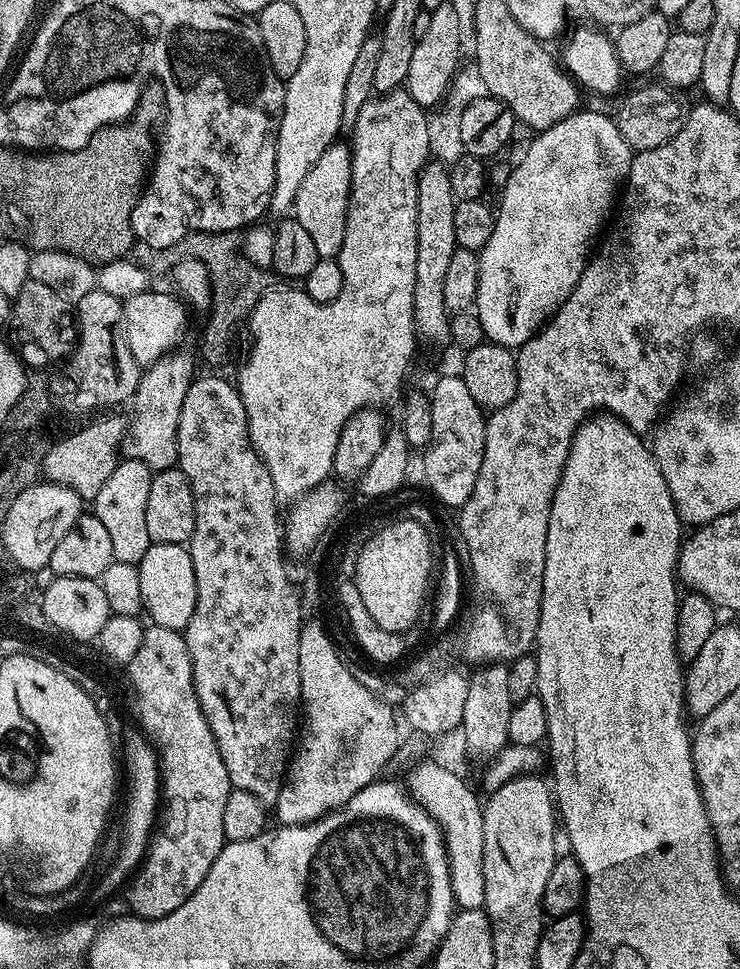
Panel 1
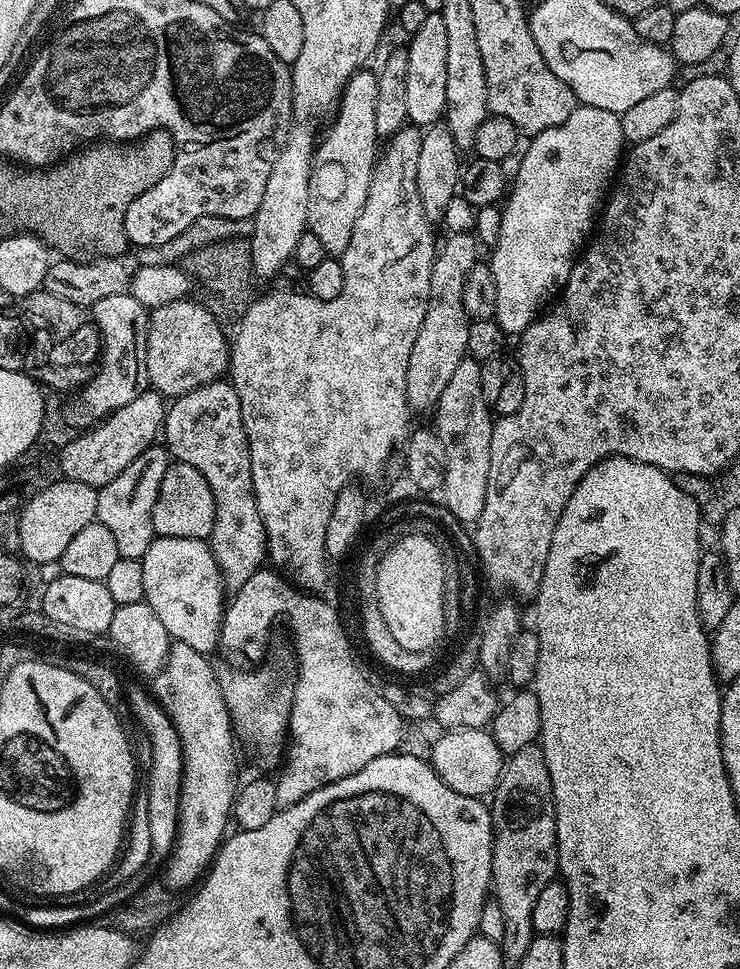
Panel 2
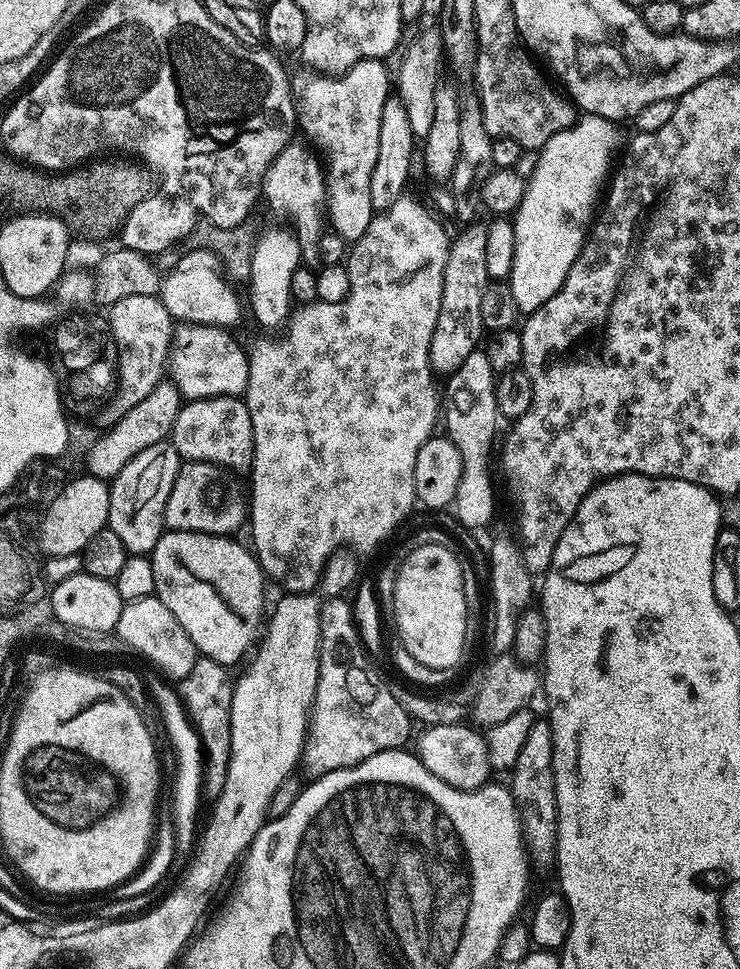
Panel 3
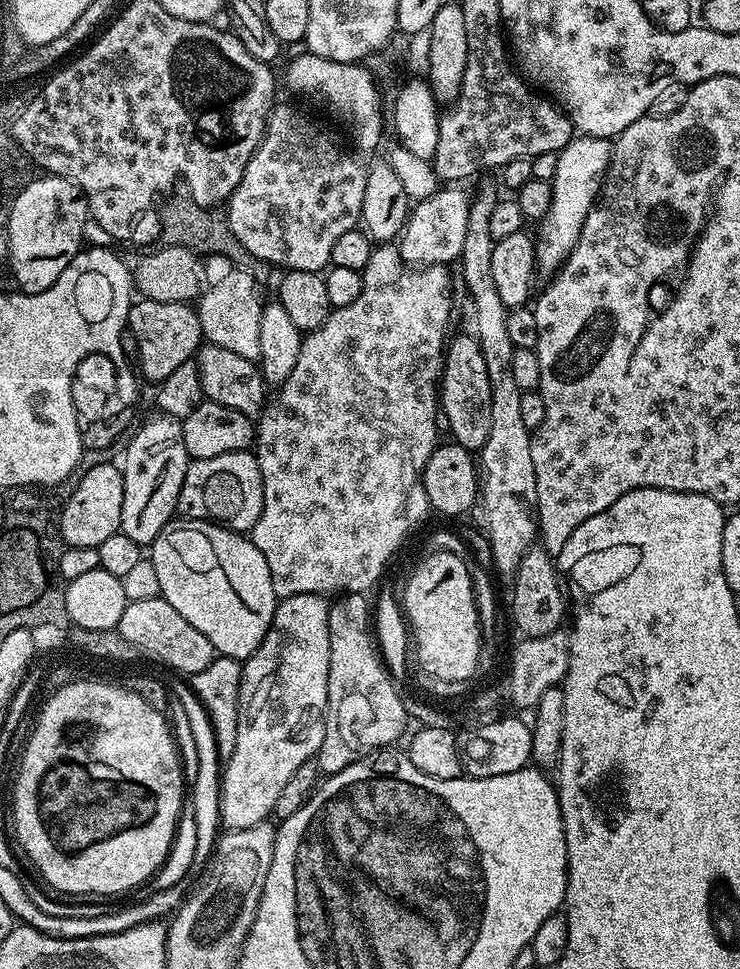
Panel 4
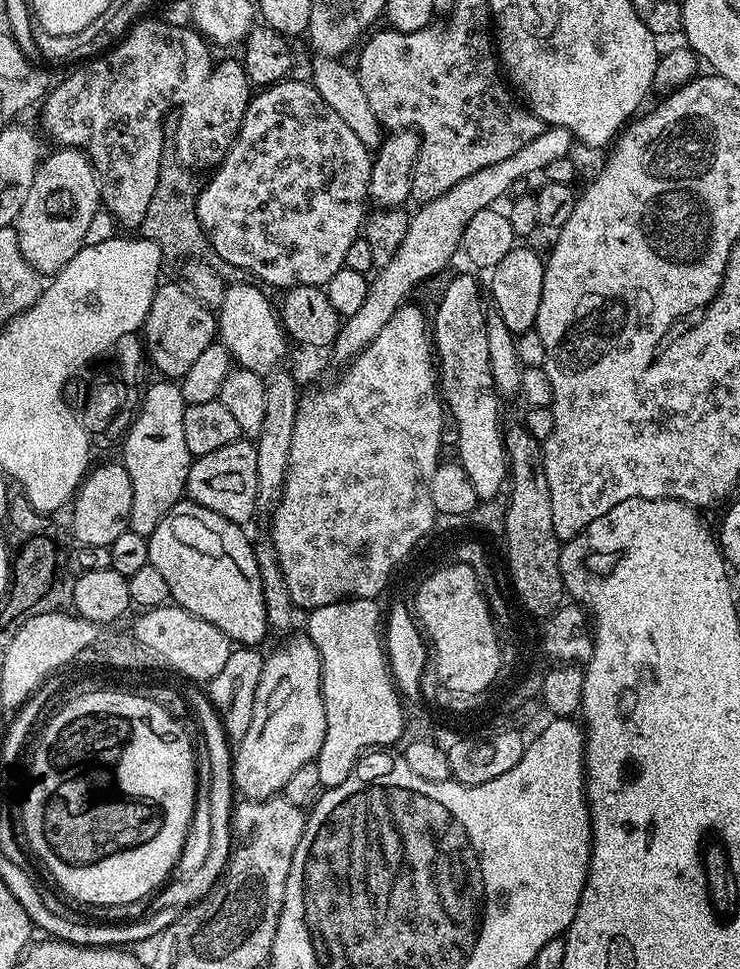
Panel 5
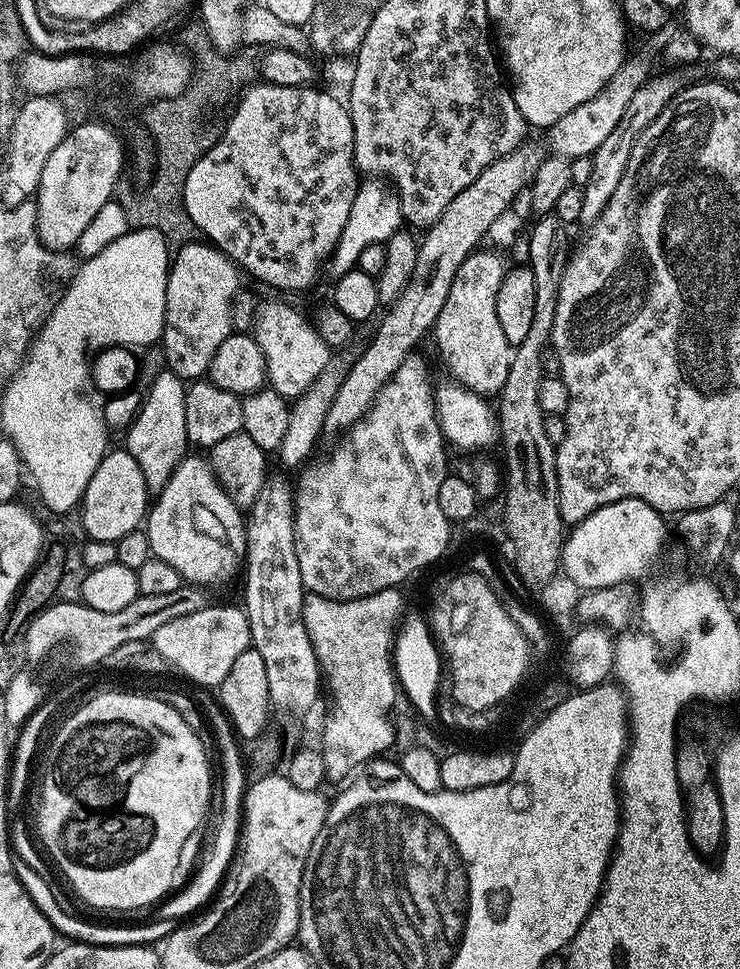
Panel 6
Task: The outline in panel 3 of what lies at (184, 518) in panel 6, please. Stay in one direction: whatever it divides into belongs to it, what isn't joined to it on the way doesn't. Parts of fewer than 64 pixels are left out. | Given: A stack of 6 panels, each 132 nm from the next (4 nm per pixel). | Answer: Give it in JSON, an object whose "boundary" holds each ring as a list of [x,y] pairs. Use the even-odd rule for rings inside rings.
{"boundary":[[[168,530],[150,553],[156,596],[190,634],[197,653],[225,666],[233,666],[249,655],[266,616],[264,571],[255,555],[232,539],[236,538]]]}

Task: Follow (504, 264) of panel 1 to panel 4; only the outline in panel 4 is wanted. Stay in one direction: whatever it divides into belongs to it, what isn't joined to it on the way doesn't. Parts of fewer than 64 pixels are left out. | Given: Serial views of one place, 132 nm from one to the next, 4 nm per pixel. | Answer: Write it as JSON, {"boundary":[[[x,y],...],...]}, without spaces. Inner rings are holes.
{"boundary":[[[577,135],[562,151],[556,153],[558,166],[554,170],[554,178],[550,181],[552,197],[550,210],[538,221],[540,233],[535,233],[536,266],[541,273],[555,274],[560,271],[564,260],[578,242],[578,234],[582,234],[582,226],[596,205],[596,197],[600,195],[604,183],[604,174],[612,157],[612,144],[603,136]]]}

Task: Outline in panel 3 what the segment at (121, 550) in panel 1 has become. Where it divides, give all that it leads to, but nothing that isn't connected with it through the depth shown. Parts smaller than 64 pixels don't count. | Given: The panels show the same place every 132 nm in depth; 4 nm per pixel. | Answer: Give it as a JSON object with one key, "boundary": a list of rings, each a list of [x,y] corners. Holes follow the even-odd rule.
{"boundary":[[[163,440],[154,446],[146,446],[142,454],[126,462],[126,466],[122,466],[119,474],[110,481],[107,527],[112,528],[118,538],[122,538],[122,546],[126,546],[129,554],[150,554],[164,535],[166,498],[170,498],[170,490],[181,463],[176,447],[168,440]]]}

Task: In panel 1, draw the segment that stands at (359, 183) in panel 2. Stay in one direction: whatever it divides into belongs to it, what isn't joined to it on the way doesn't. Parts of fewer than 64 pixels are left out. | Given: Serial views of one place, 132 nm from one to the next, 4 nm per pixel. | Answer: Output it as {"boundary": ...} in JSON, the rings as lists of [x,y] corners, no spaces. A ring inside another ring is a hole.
{"boundary":[[[337,142],[328,147],[310,166],[310,174],[302,178],[302,186],[298,186],[298,198],[292,204],[294,219],[305,228],[306,234],[314,242],[314,250],[318,250],[321,258],[339,257],[342,250],[342,238],[346,238],[346,214],[348,213],[348,203],[350,202],[350,190],[352,189],[352,149],[347,143]]]}

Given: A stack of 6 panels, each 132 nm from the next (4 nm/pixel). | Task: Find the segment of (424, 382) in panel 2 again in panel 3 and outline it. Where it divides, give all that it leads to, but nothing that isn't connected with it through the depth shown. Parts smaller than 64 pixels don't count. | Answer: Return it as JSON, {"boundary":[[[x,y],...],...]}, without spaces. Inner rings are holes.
{"boundary":[[[474,222],[463,229],[460,237],[448,246],[446,274],[442,274],[442,306],[438,309],[438,323],[434,325],[434,338],[430,340],[430,356],[437,373],[450,374],[470,354],[481,347],[486,329],[482,320],[482,298],[490,288],[486,274],[486,234],[488,224]]]}

